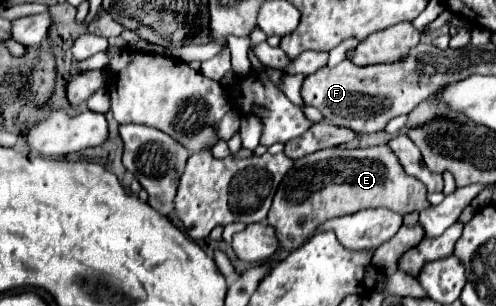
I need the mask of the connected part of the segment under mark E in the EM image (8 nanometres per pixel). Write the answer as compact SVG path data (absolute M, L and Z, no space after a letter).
M388 146L368 148L326 148L294 162L280 188L276 190L266 224L276 230L276 238L284 250L296 250L314 230L336 216L348 216L364 208L390 208L398 214L420 212L428 208L426 188L408 176Z

